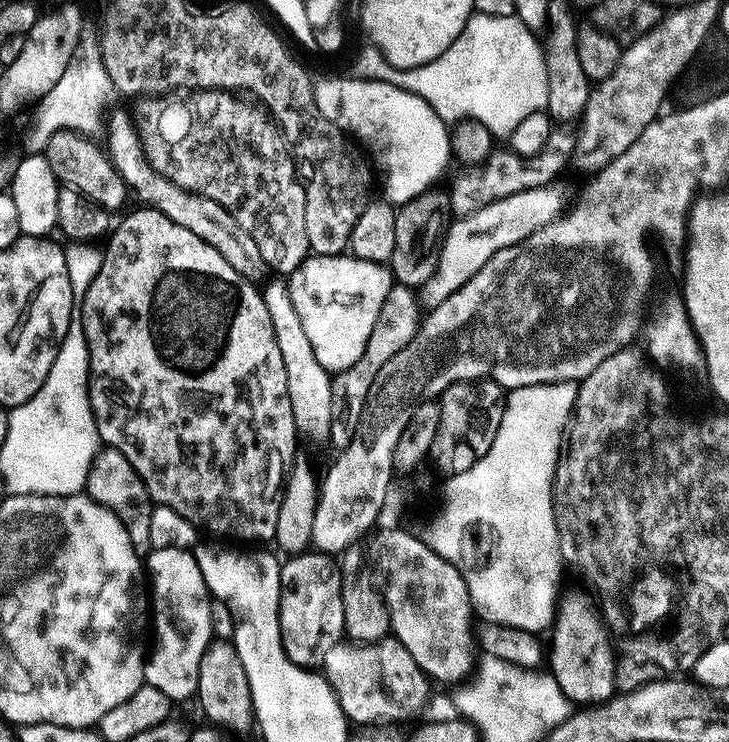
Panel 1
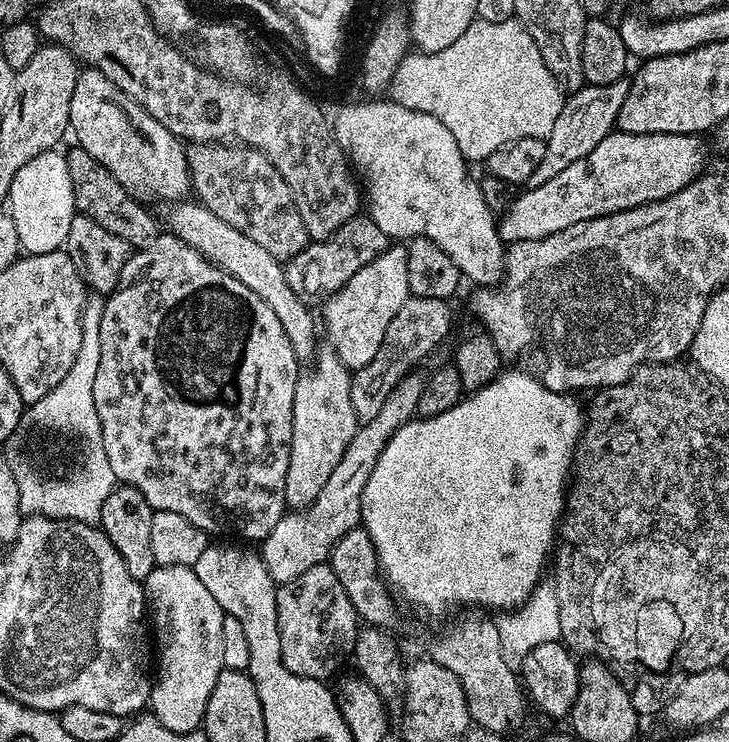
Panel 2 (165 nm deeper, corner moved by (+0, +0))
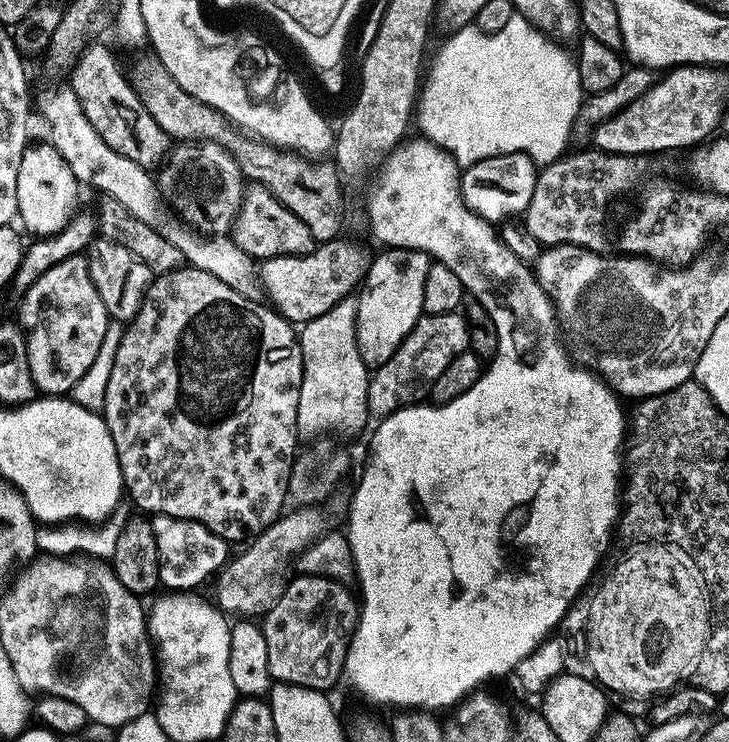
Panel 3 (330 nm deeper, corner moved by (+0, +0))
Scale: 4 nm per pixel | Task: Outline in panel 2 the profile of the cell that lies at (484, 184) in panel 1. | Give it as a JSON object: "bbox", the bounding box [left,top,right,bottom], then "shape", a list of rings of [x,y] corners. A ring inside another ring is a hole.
{"bbox":[526,79,629,188],"shape":[[[621,79],[610,82],[606,86],[598,86],[585,83],[583,88],[571,93],[565,99],[562,110],[558,118],[554,121],[554,130],[546,138],[546,155],[542,157],[542,162],[538,162],[538,170],[530,174],[526,182],[527,187],[537,188],[542,186],[542,182],[550,182],[554,174],[562,174],[570,162],[578,162],[578,158],[586,158],[606,134],[610,134],[617,127],[616,119],[622,110],[622,102],[626,102],[629,81]]]}

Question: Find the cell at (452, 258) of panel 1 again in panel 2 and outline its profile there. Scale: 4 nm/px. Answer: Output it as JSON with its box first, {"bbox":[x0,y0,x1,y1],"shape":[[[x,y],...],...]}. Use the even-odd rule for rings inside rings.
{"bbox":[499,130,709,244],"shape":[[[613,130],[586,158],[570,162],[570,166],[566,166],[562,174],[554,174],[550,182],[542,182],[537,188],[525,187],[524,193],[517,200],[515,197],[499,217],[500,239],[508,244],[541,240],[566,230],[571,224],[678,194],[678,190],[694,183],[709,167],[704,140],[700,134],[630,134]]]}

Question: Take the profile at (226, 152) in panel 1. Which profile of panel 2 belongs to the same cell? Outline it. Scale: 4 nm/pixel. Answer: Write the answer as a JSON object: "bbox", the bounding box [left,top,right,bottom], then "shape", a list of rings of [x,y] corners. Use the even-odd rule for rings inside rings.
{"bbox":[187,142,310,262],"shape":[[[195,142],[187,145],[188,173],[192,176],[191,191],[196,192],[195,199],[205,204],[222,222],[230,222],[234,230],[242,230],[246,238],[258,242],[274,258],[287,262],[296,257],[310,242],[306,226],[302,226],[302,214],[298,214],[298,206],[294,206],[294,194],[290,194],[290,186],[278,174],[276,167],[256,148],[247,147],[239,142],[209,142],[198,144]]]}

